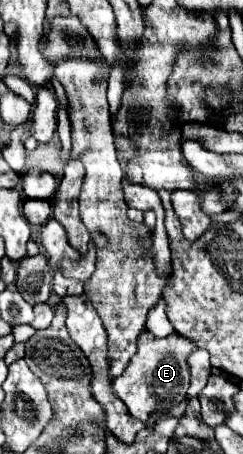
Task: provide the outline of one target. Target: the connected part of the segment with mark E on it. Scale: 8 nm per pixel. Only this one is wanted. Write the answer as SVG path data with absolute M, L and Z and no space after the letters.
M143 332L137 340L137 352L129 360L125 372L113 378L113 394L125 402L129 414L141 422L147 422L151 414L169 410L171 406L187 398L189 388L189 366L185 358L195 350L191 340L173 334L169 338L155 338L151 332Z

